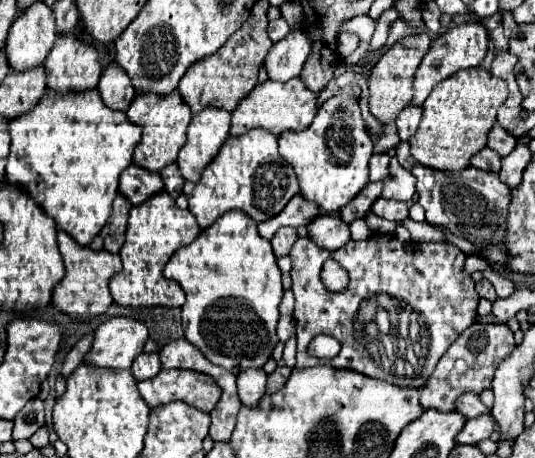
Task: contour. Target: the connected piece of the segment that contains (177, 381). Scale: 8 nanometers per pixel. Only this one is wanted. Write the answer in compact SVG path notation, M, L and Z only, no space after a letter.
M161 370L155 378L139 382L137 388L151 408L185 400L203 412L211 412L217 406L217 398L221 398L221 388L213 378L189 370Z

